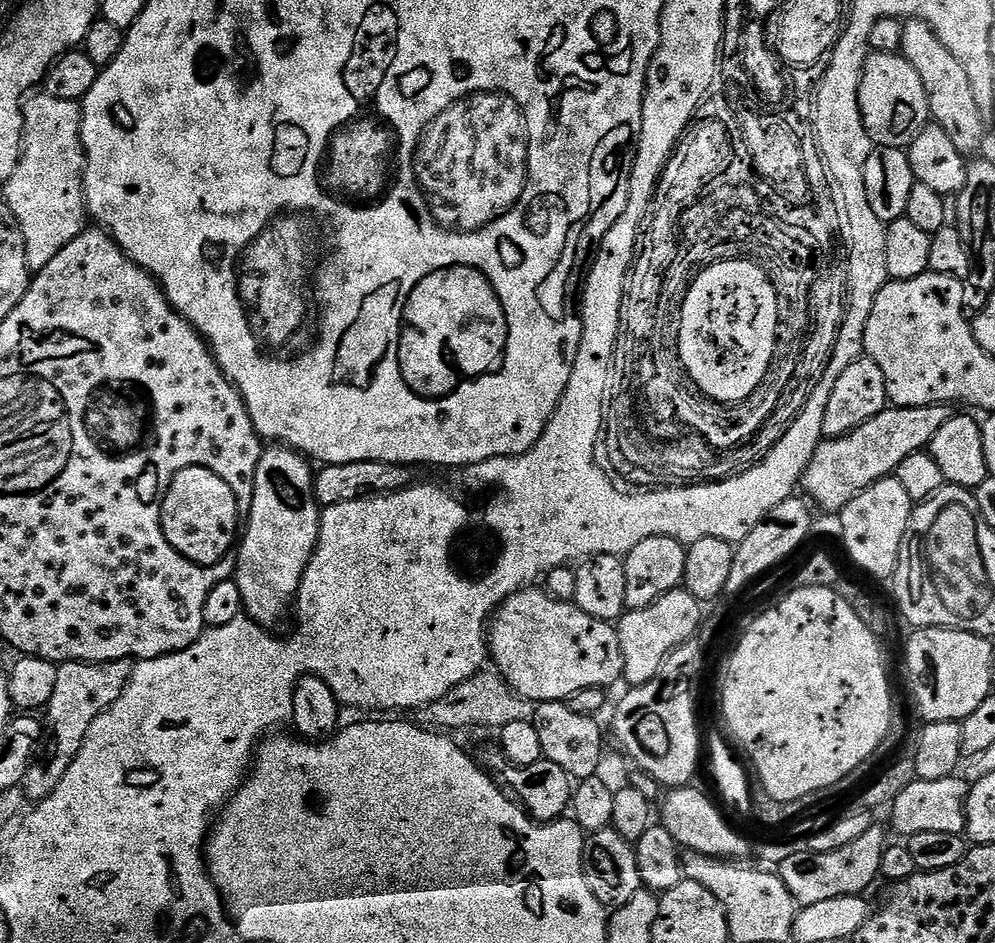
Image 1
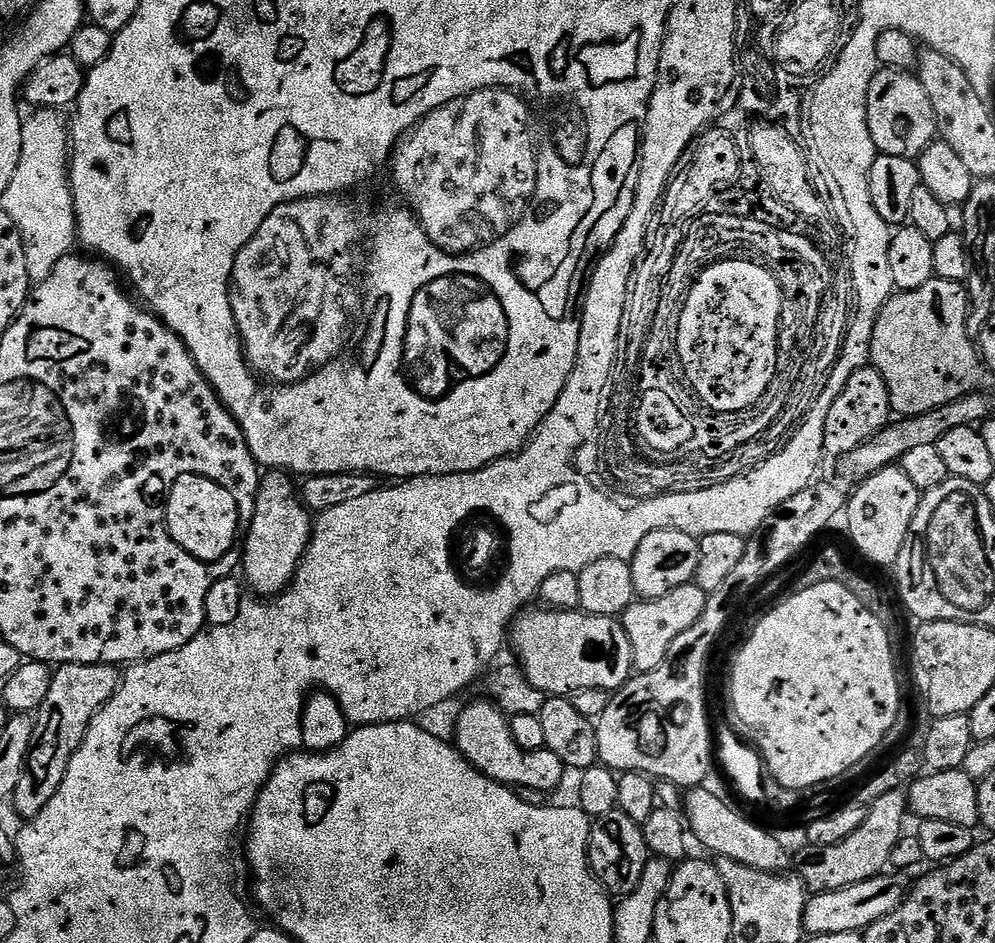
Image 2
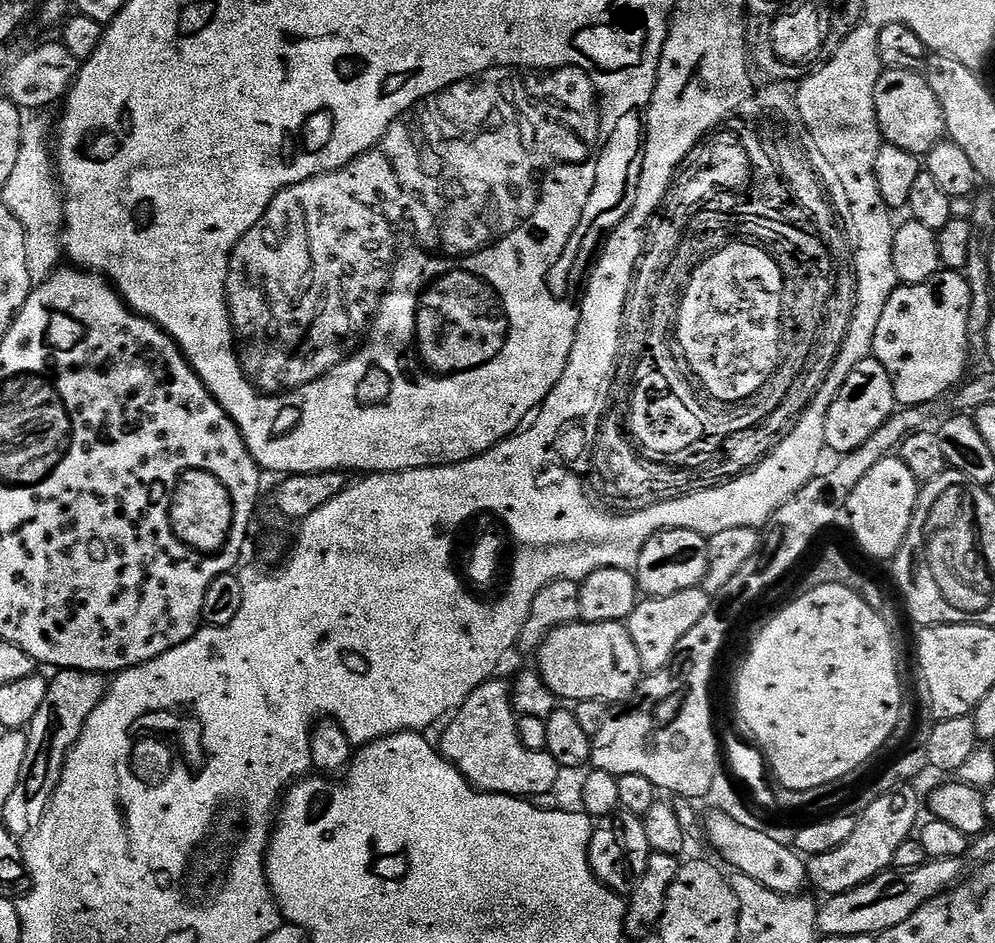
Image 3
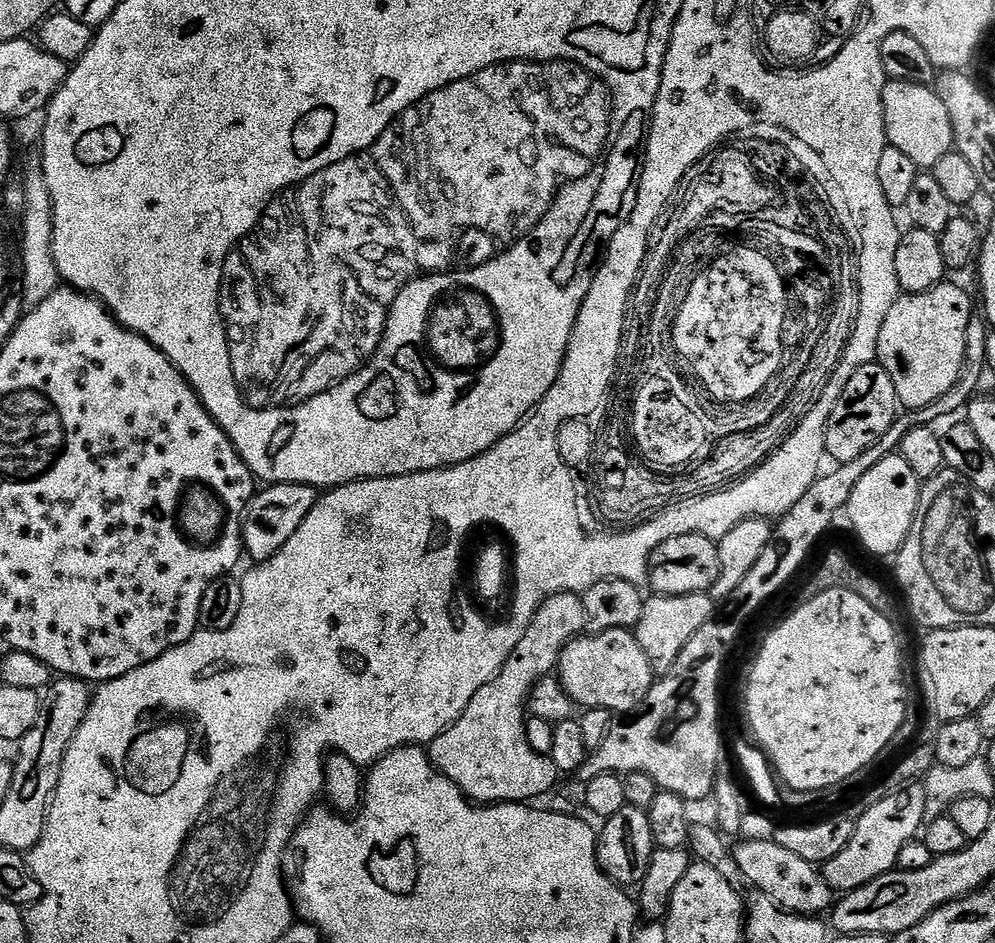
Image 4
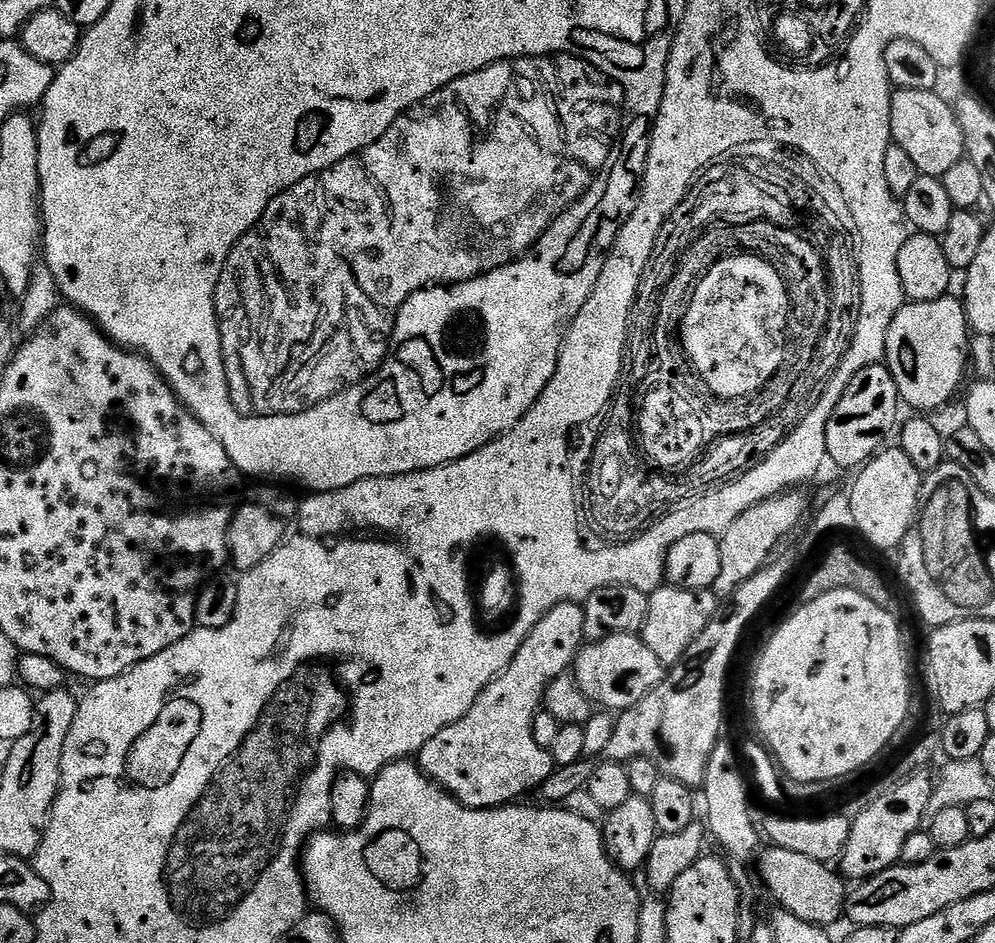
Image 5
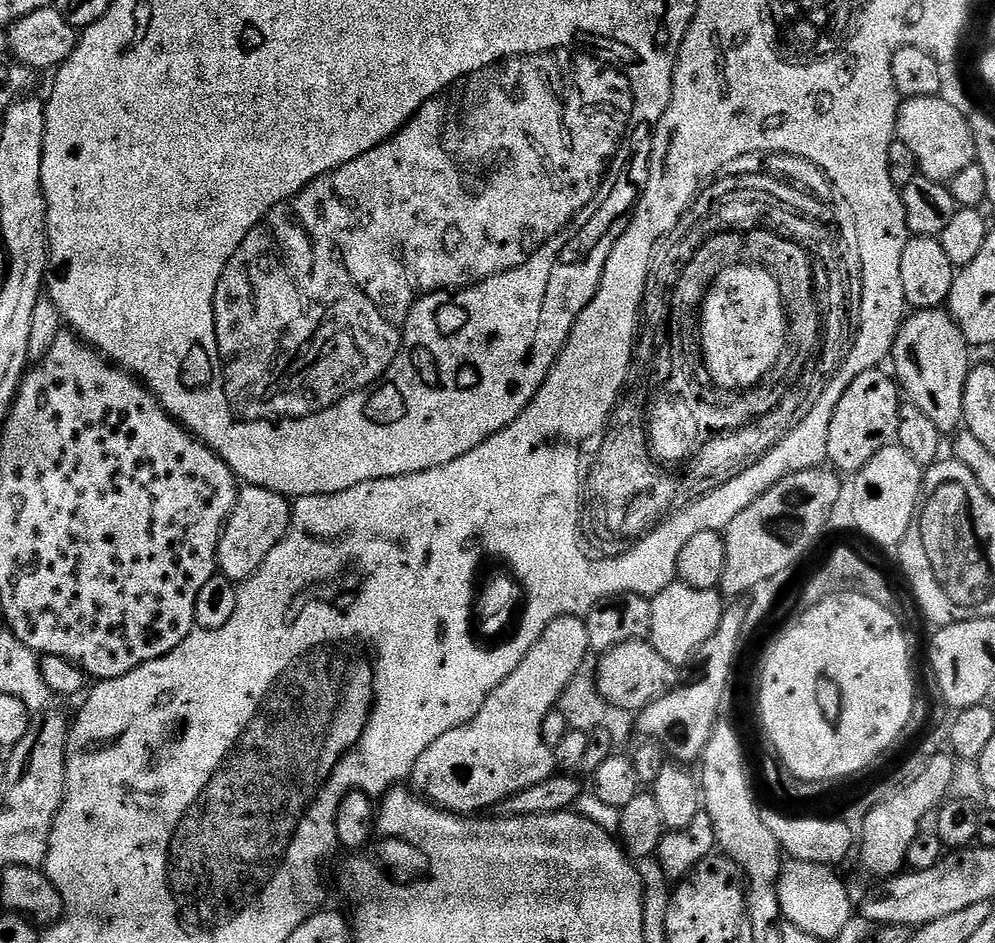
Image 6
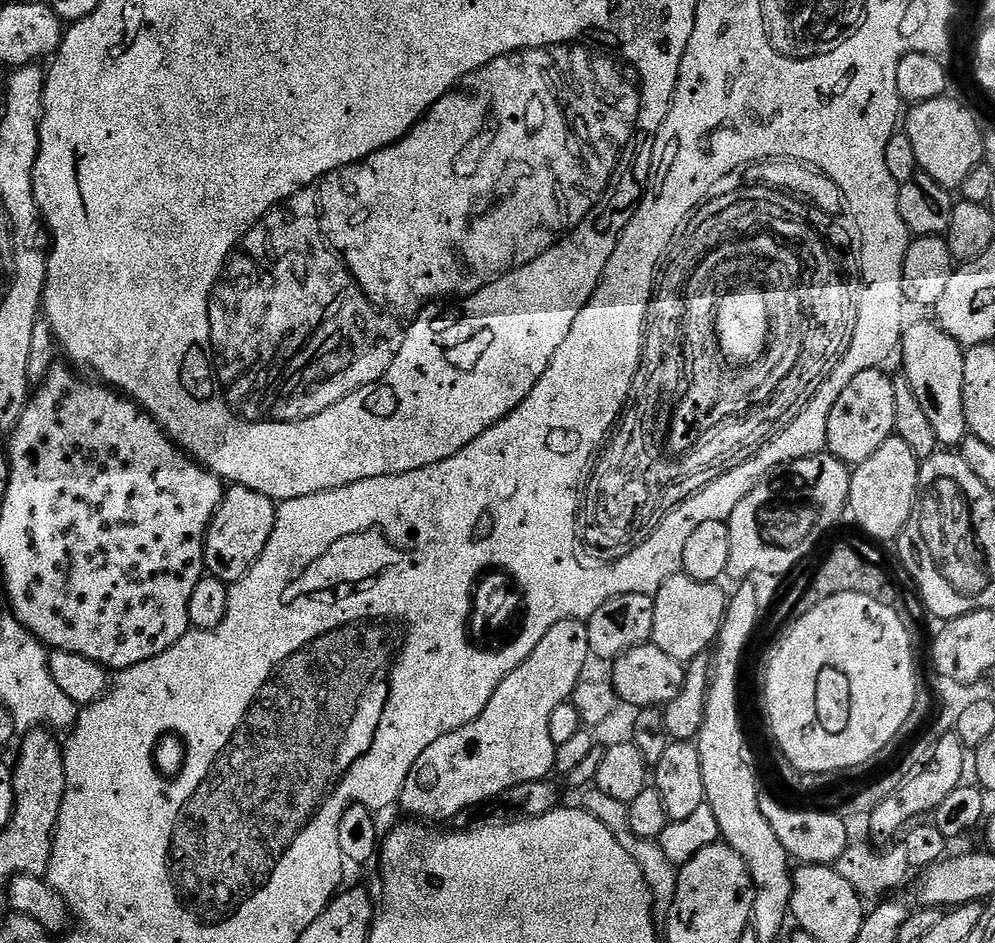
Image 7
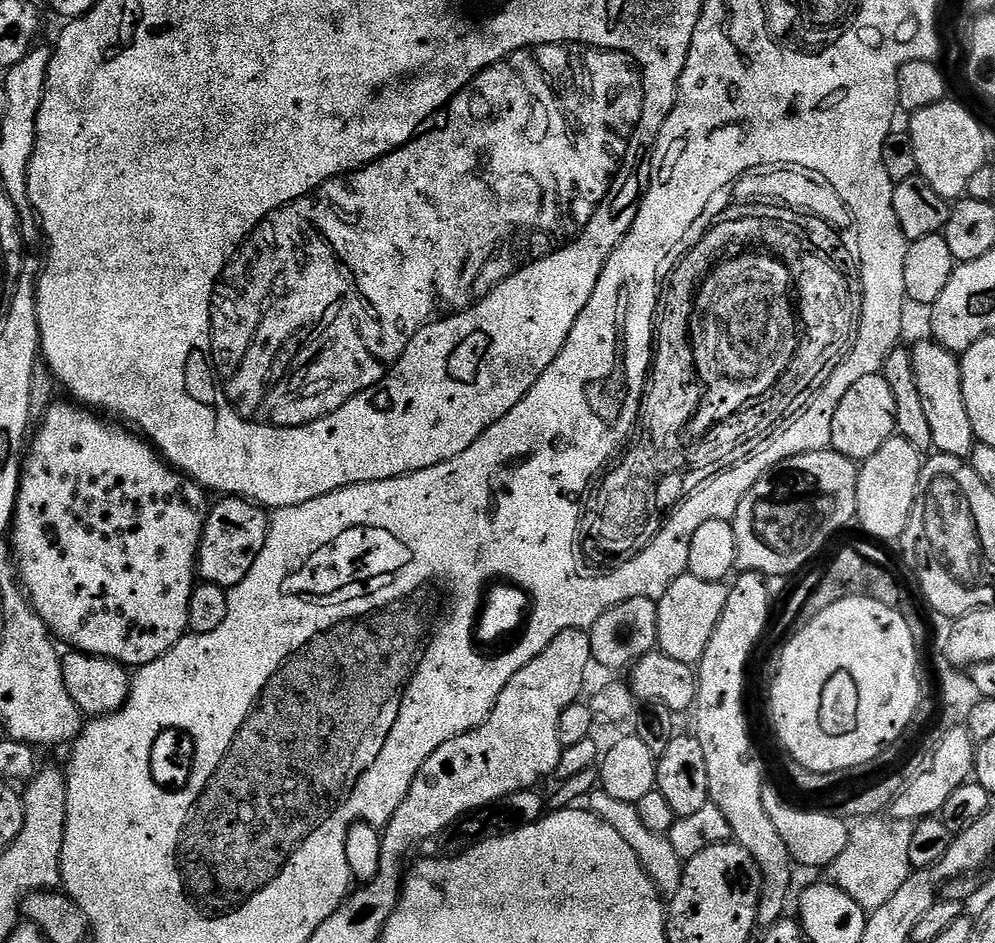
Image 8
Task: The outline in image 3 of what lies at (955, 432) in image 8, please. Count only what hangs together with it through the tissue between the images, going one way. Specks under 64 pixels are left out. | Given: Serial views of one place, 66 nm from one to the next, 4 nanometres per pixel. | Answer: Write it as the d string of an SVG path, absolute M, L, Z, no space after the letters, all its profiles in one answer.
M941 270L934 278L921 284L897 286L894 294L890 294L890 302L886 302L886 310L882 310L882 318L878 321L878 330L874 330L872 356L882 362L882 366L886 366L886 374L890 374L894 386L897 405L915 408L931 400L941 399L945 395L943 392L950 391L956 383L959 385L965 379L964 371L970 365L968 315L971 305L970 286L956 270Z

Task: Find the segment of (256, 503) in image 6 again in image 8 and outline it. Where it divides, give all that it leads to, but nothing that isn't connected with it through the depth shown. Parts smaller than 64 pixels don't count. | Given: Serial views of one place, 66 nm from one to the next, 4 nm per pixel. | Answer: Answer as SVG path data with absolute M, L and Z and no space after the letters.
M224 496L211 505L208 520L204 524L204 533L200 543L198 557L198 576L201 581L218 584L225 590L231 590L246 574L266 546L268 537L269 513L251 500L242 500L239 496Z

